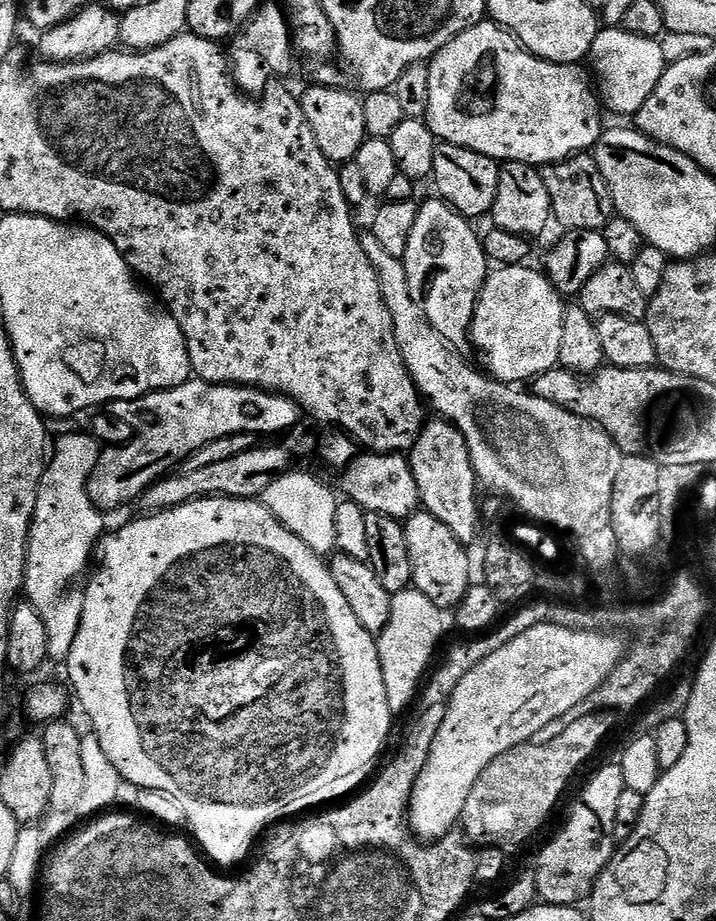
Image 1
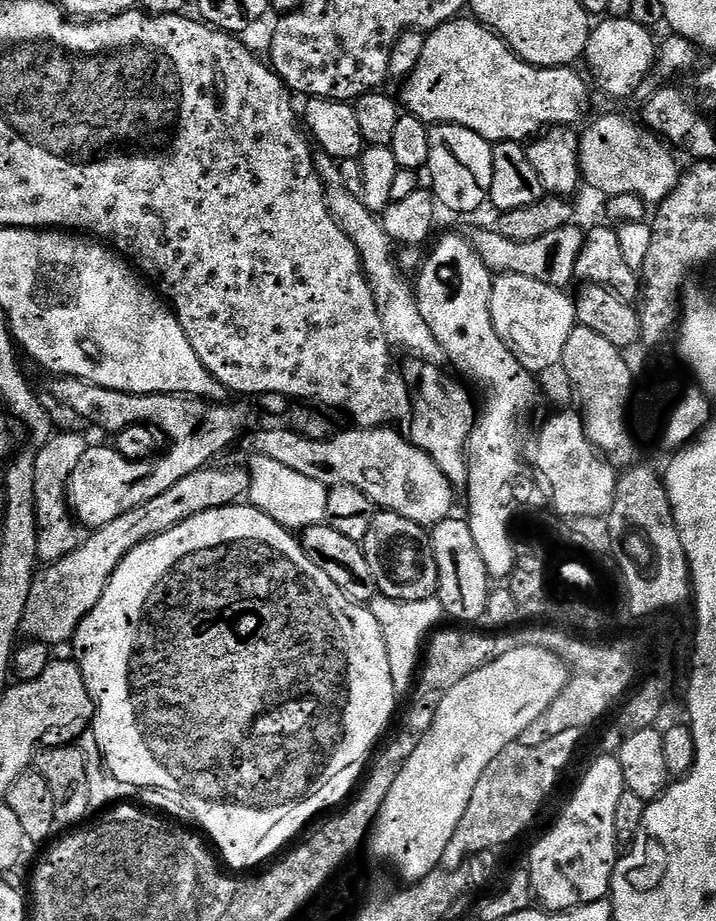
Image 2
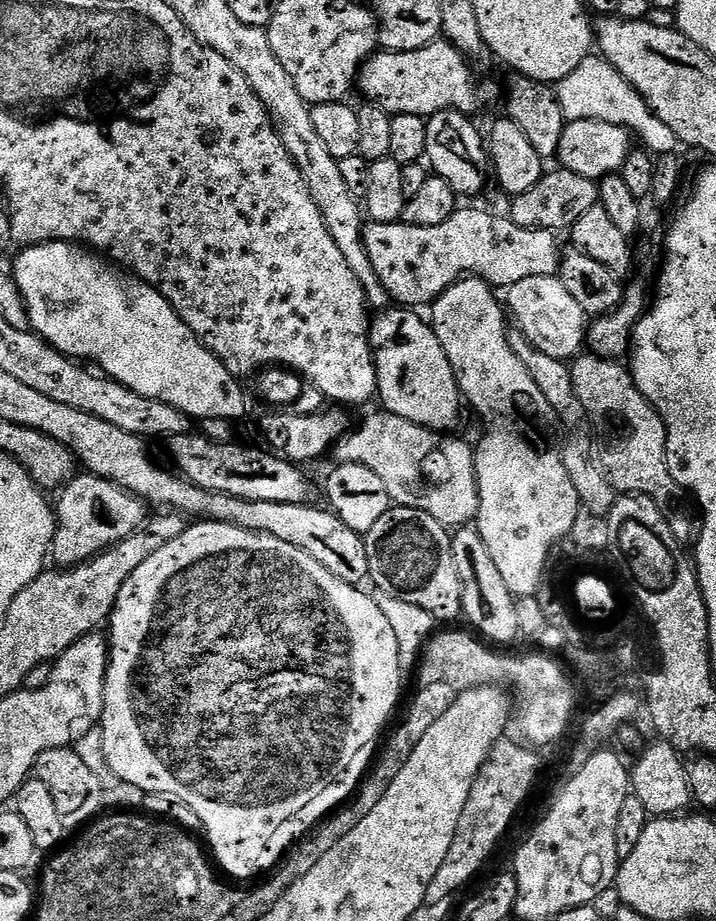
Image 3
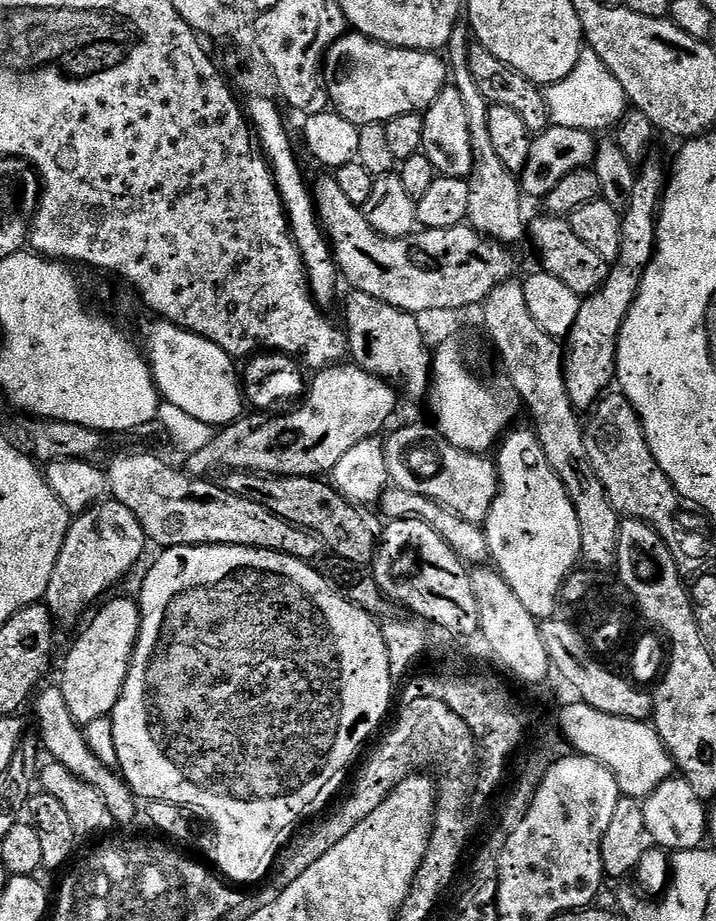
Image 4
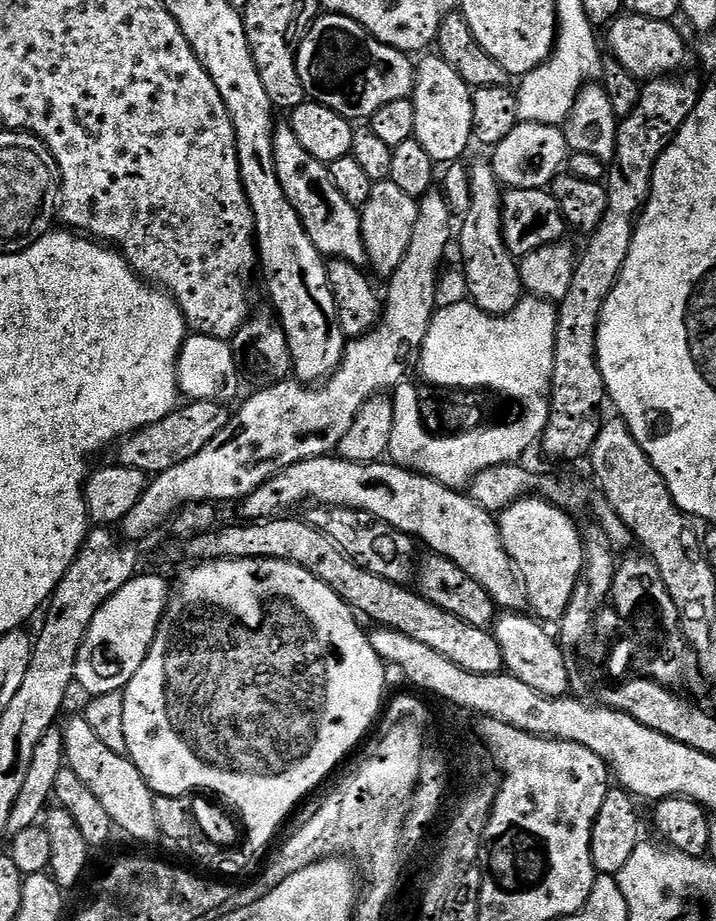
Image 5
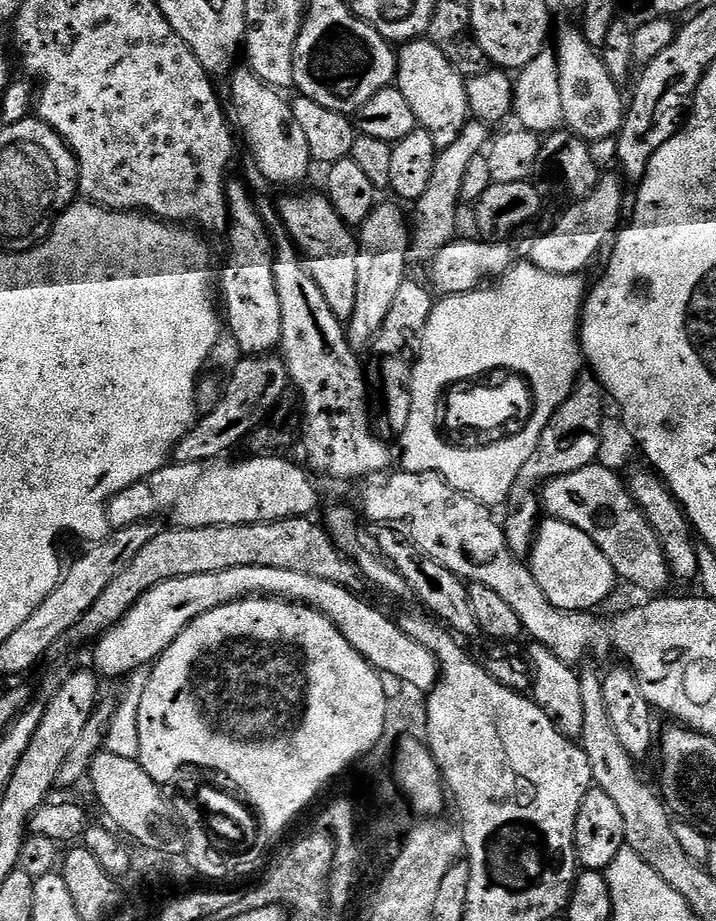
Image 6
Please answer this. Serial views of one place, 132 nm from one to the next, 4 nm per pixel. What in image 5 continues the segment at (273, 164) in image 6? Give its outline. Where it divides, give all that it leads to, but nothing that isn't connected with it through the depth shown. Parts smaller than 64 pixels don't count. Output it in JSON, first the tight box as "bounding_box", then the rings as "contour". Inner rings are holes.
{"bounding_box":[274,123,368,269],"contour":[[[291,123],[276,125],[274,164],[278,170],[278,182],[282,182],[286,198],[290,198],[290,206],[298,210],[298,218],[302,218],[302,226],[306,226],[306,234],[310,234],[310,242],[314,242],[316,249],[326,258],[345,260],[356,268],[367,269],[368,251],[360,233],[360,212],[342,198],[338,186],[334,186],[334,178],[330,178],[328,165],[318,162],[318,158],[298,142],[298,134],[294,134]]]}

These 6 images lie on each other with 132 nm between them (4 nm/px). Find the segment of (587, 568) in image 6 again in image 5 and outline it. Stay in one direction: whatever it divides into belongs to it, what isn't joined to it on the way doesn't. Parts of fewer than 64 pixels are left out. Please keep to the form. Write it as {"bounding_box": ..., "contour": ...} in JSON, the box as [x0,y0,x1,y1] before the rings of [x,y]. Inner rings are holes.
{"bounding_box":[498,498,584,622],"contour":[[[521,498],[509,508],[499,513],[498,523],[502,542],[510,554],[510,558],[516,563],[516,569],[526,582],[528,602],[531,611],[541,621],[558,622],[564,617],[566,606],[570,606],[570,594],[574,594],[574,586],[580,577],[580,571],[584,568],[584,542],[581,529],[576,529],[574,521],[568,517],[565,509],[558,508],[549,500],[543,498]]]}

